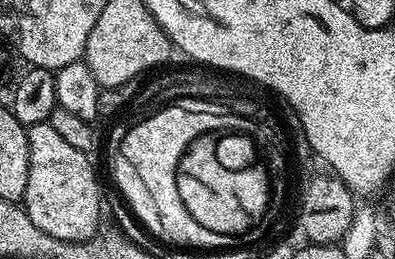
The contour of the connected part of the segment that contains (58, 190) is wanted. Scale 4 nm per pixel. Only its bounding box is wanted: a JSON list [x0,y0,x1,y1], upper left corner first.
[22,123,102,241]

